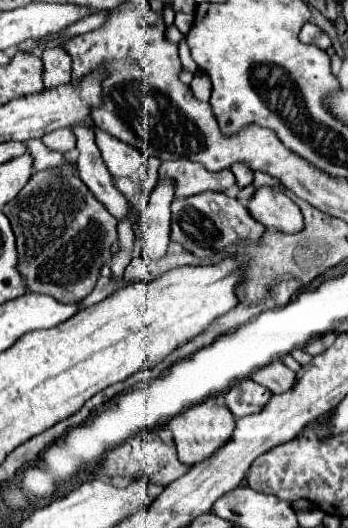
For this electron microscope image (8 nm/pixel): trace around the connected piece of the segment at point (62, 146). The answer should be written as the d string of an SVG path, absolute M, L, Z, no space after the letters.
M56 129L56 131L50 131L48 135L42 137L42 141L50 149L56 149L60 153L68 153L68 151L74 149L74 133L72 133L72 129Z

